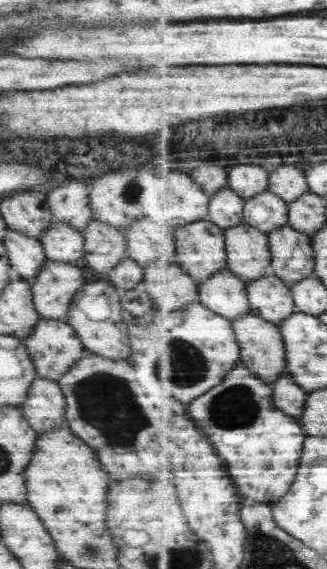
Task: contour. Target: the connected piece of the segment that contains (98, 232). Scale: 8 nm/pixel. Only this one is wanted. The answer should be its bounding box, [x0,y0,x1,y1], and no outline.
[81,218,127,275]

